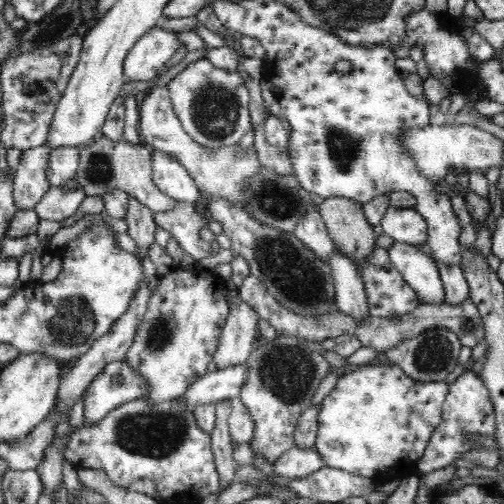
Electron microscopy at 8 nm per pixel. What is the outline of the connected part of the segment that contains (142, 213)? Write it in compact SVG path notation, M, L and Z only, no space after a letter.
M129 195L128 211L126 211L126 224L128 234L135 240L137 250L135 256L142 261L149 258L148 250L150 244L154 244L154 231L158 228L153 217L154 212L150 211L144 204L141 204L135 197Z

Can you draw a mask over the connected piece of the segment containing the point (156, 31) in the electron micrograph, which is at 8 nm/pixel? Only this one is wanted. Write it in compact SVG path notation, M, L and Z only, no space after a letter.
M152 27L138 38L128 51L123 62L125 80L154 79L159 68L162 68L180 47L176 32Z

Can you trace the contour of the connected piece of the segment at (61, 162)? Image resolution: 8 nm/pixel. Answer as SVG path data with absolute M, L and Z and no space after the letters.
M67 147L53 150L50 154L46 177L52 187L60 187L74 179L80 168L81 148Z

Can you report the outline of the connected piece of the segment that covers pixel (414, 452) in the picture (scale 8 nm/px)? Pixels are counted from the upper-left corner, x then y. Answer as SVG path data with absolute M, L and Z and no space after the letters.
M366 365L342 375L334 390L320 404L314 447L322 455L324 466L358 473L370 478L375 485L417 474L416 461L422 458L434 428L442 422L442 409L448 391L449 386L445 381L419 383L409 377L399 365Z

